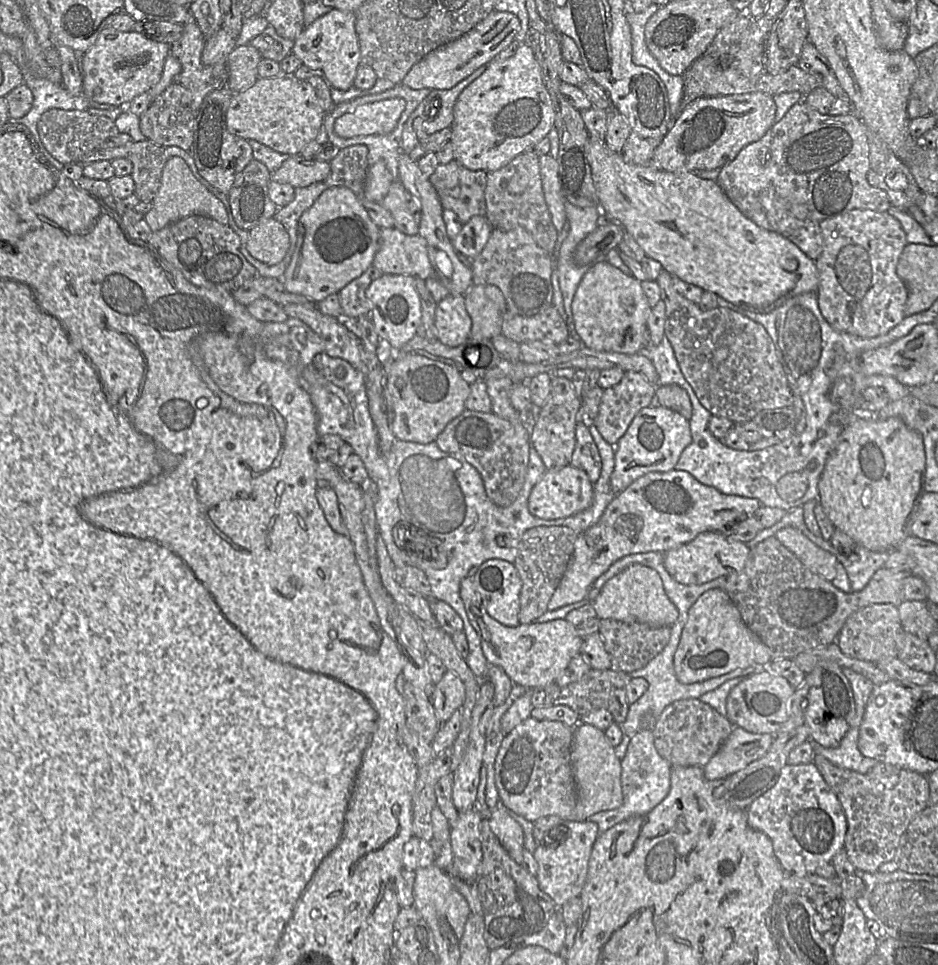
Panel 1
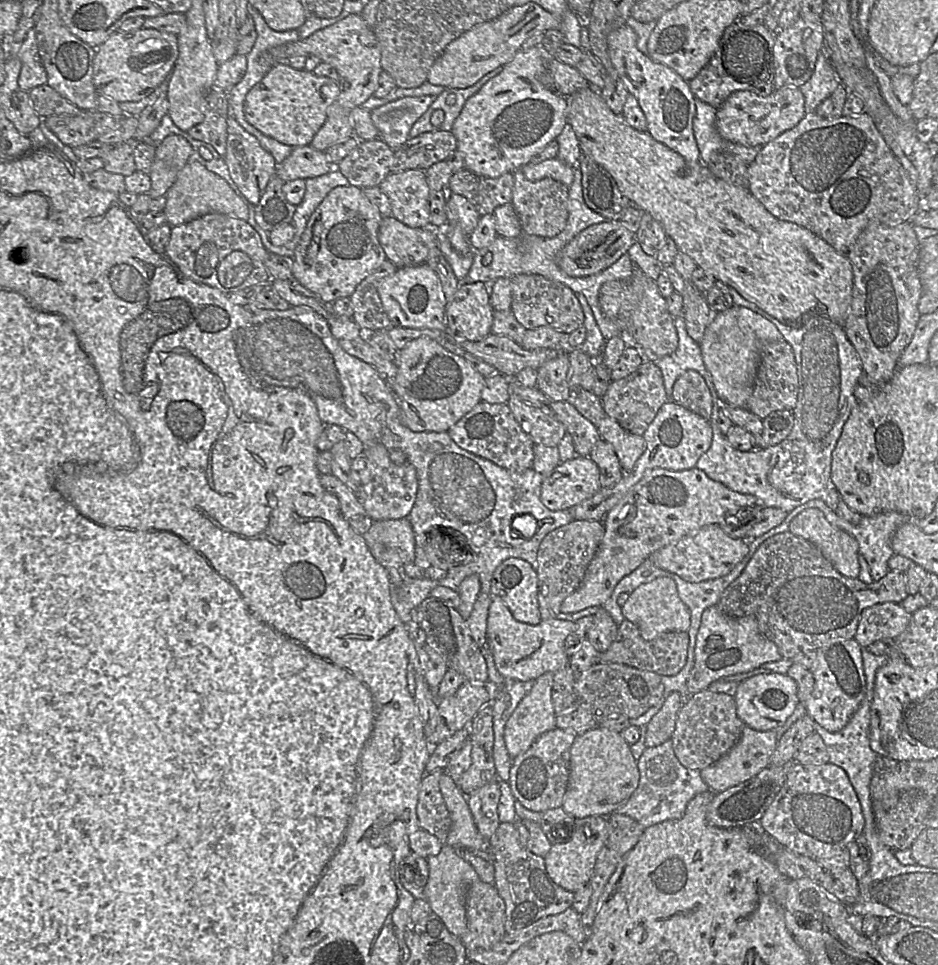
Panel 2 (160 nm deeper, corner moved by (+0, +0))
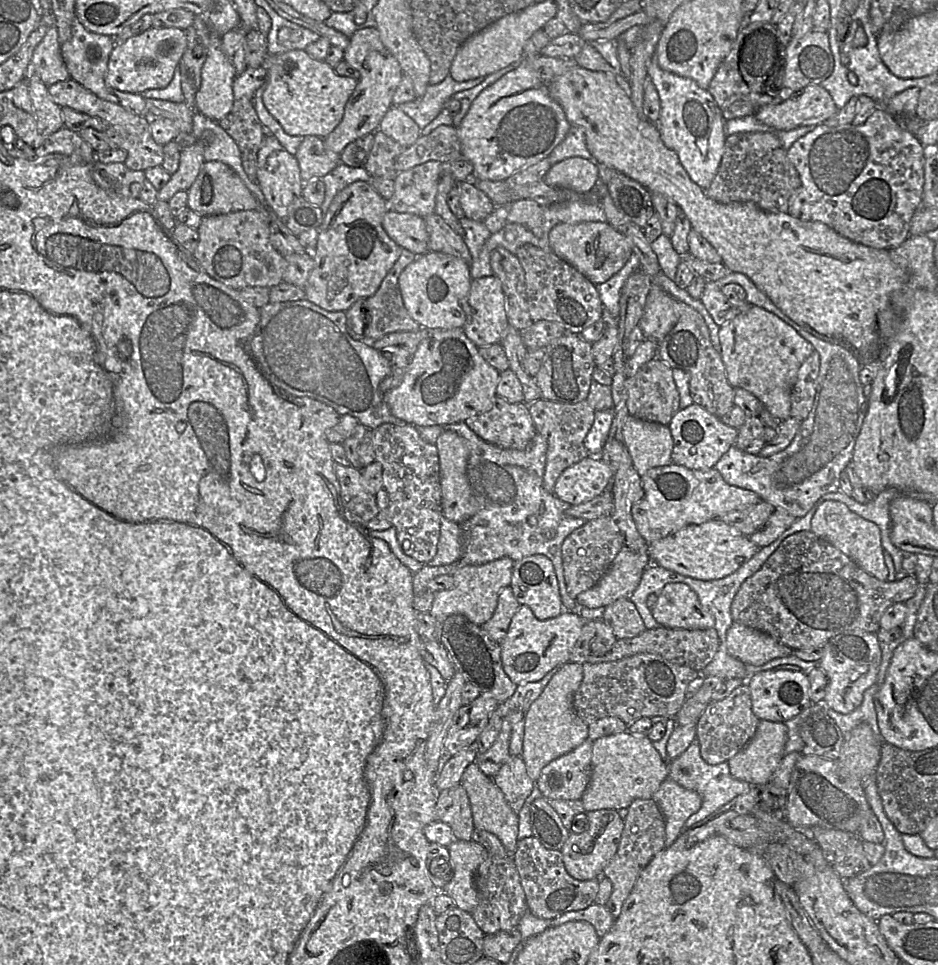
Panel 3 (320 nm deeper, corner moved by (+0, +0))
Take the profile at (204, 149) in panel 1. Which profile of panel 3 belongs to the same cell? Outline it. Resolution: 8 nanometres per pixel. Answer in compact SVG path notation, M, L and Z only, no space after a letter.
M267 134L258 151L257 174L255 182L260 187L267 208L285 224L289 206L302 197L304 181L295 155L286 151L274 135Z

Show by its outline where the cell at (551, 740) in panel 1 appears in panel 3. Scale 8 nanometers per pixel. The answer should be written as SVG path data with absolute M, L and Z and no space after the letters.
M585 740L542 769L535 781L541 796L548 800L581 800L592 773L592 742Z

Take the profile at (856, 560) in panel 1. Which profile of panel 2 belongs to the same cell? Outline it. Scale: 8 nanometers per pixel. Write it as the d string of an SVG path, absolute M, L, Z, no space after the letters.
M815 499L815 500L811 500L811 501L805 503L805 504L799 506L799 507L796 507L796 508L795 508L794 510L792 510L791 512L787 513L787 516L786 516L785 520L784 520L780 525L778 525L777 527L771 529L770 531L768 531L767 533L763 534L762 536L759 536L758 538L754 539L754 541L756 541L757 539L759 539L759 538L761 538L761 537L763 537L763 538L767 537L767 538L769 539L769 538L771 538L771 537L774 536L774 535L781 534L781 533L784 533L784 532L788 532L788 530L789 530L789 525L790 525L791 521L792 521L796 516L798 516L799 514L801 514L802 512L804 512L805 510L811 509L811 508L819 509L820 511L823 512L823 514L825 515L826 519L827 519L833 526L835 526L835 527L837 527L837 528L839 528L839 529L841 529L841 530L843 530L843 531L849 533L849 534L852 535L853 537L855 537L855 539L857 540L857 542L860 543L860 546L859 546L859 553L860 553L862 556L864 556L865 560L866 560L866 562L867 562L867 564L868 564L868 568L869 568L869 571L870 571L870 576L871 576L872 581L876 582L876 581L880 580L881 578L883 578L883 577L890 571L890 570L889 570L889 567L888 567L888 561L889 561L889 559L894 555L894 552L893 552L893 549L892 549L892 544L891 544L893 535L895 534L895 532L897 531L897 529L898 529L901 525L903 525L903 524L906 523L906 522L910 522L910 521L911 521L911 519L908 517L908 515L904 515L904 514L902 514L902 513L900 513L900 512L888 511L888 512L883 512L883 513L876 514L876 515L873 515L873 516L863 516L863 515L862 515L862 518L861 518L861 520L860 520L860 522L859 522L858 524L852 524L852 523L850 523L850 522L848 522L848 521L846 521L846 520L840 518L840 517L836 514L835 511L831 510L831 509L825 504L825 502L824 502L822 499Z

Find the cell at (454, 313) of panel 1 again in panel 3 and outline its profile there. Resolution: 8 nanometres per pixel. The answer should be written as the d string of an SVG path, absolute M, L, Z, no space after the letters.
M496 276L472 279L469 292L464 299L464 312L466 319L462 329L477 347L501 343L509 329L509 323L501 281Z

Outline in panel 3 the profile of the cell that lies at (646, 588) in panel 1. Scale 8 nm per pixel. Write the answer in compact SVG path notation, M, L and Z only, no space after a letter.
M670 583L647 599L653 618L663 628L708 630L715 628L714 616L700 604L686 584Z

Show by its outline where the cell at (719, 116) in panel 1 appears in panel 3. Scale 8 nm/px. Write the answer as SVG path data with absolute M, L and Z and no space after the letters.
M811 84L780 104L762 106L754 117L775 131L787 131L801 126L817 126L831 120L838 110L821 84Z

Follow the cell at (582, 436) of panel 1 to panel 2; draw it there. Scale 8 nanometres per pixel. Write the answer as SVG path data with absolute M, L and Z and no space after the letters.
M601 439L592 449L589 458L600 470L601 488L612 487L624 476L617 454L613 446Z

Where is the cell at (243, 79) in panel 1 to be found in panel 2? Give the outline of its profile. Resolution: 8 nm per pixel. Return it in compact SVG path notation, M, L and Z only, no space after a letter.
M351 14L335 24L318 30L306 39L300 39L269 51L269 57L278 62L285 62L293 56L318 58L322 63L334 67L341 77L341 93L327 110L327 119L313 137L310 145L325 151L331 145L354 134L350 122L350 113L356 107L361 107L371 98L377 87L381 67L381 50L378 41L361 15Z

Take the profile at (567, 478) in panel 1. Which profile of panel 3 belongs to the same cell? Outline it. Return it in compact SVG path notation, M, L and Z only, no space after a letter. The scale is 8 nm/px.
M593 455L592 457L587 457L564 470L557 479L552 494L568 505L578 505L590 501L599 495L602 495L611 481L612 470L610 466L602 461L601 455Z

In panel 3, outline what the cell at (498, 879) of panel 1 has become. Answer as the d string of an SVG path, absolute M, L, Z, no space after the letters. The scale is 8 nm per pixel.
M531 836L519 839L513 855L521 886L525 894L527 910L541 919L554 919L560 915L583 910L594 904L599 889L599 878L576 880L567 872L561 850L544 847L540 841Z

